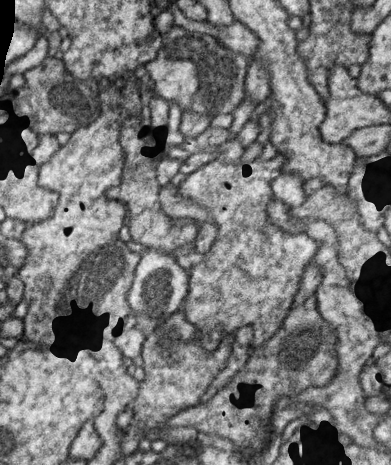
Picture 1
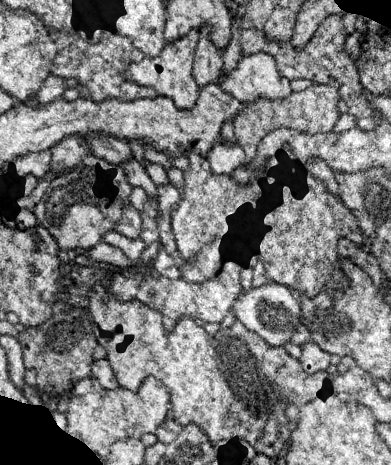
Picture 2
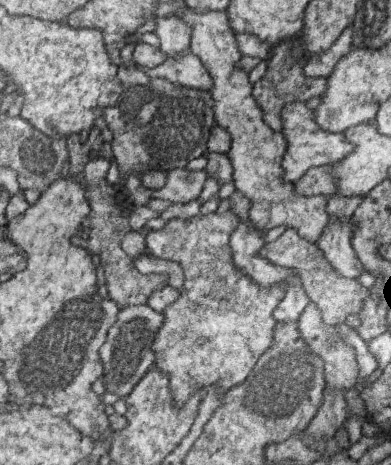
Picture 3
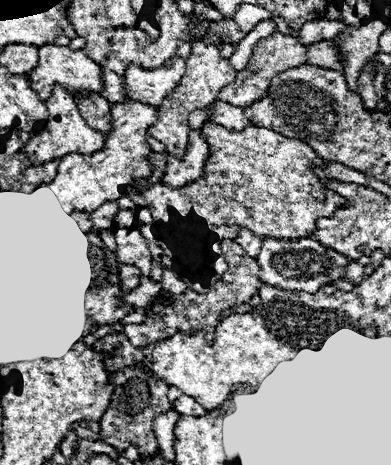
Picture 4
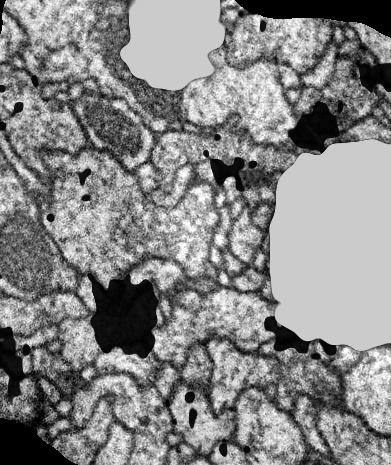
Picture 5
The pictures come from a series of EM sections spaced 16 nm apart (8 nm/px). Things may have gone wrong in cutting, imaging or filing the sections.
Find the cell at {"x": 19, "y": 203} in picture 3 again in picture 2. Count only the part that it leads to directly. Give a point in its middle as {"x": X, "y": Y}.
{"x": 101, "y": 369}

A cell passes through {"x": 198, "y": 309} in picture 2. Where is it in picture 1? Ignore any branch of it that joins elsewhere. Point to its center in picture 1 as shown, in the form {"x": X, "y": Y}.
{"x": 150, "y": 226}

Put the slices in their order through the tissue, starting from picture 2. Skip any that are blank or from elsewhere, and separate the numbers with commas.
2, 1, 4, 5, 3

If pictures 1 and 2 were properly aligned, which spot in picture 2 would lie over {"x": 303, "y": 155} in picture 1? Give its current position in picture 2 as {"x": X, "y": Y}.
{"x": 198, "y": 133}

